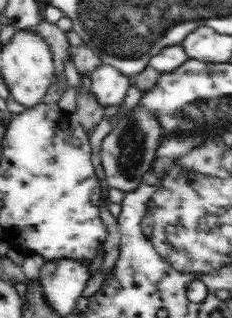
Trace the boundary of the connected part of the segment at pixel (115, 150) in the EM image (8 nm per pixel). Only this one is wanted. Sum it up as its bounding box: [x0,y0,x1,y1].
[100,103,163,193]

